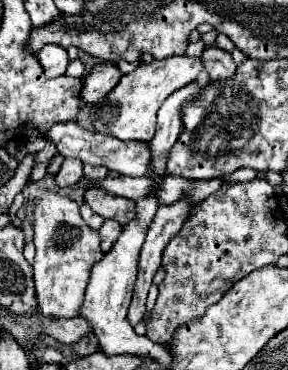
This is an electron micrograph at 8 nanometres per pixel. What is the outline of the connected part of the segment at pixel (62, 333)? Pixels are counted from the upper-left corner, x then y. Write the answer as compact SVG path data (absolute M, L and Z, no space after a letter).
M81 316L81 318L71 318L71 320L51 320L51 318L41 318L43 328L49 336L63 344L73 344L79 342L79 338L91 334L91 324Z

